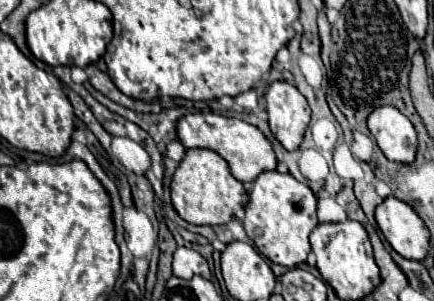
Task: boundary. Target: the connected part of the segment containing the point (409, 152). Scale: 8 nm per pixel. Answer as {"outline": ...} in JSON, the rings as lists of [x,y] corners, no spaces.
{"outline":[[[378,106],[368,116],[368,130],[388,160],[402,164],[410,164],[414,160],[418,148],[416,130],[398,108]]]}

